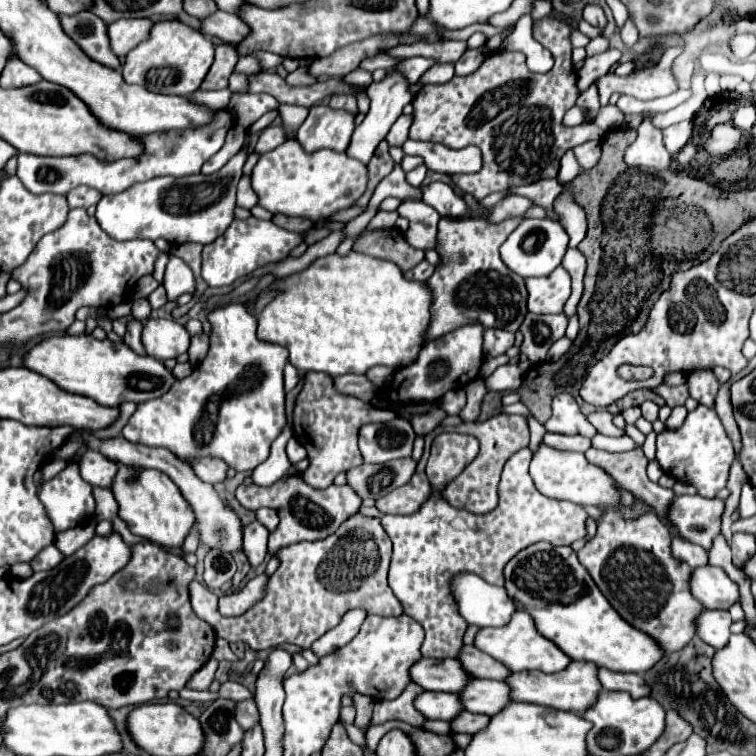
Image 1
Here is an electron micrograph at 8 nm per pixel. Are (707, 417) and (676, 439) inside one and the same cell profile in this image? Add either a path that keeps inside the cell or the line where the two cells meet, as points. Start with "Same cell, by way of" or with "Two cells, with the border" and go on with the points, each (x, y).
Same cell, by way of (701, 422), (691, 439)

